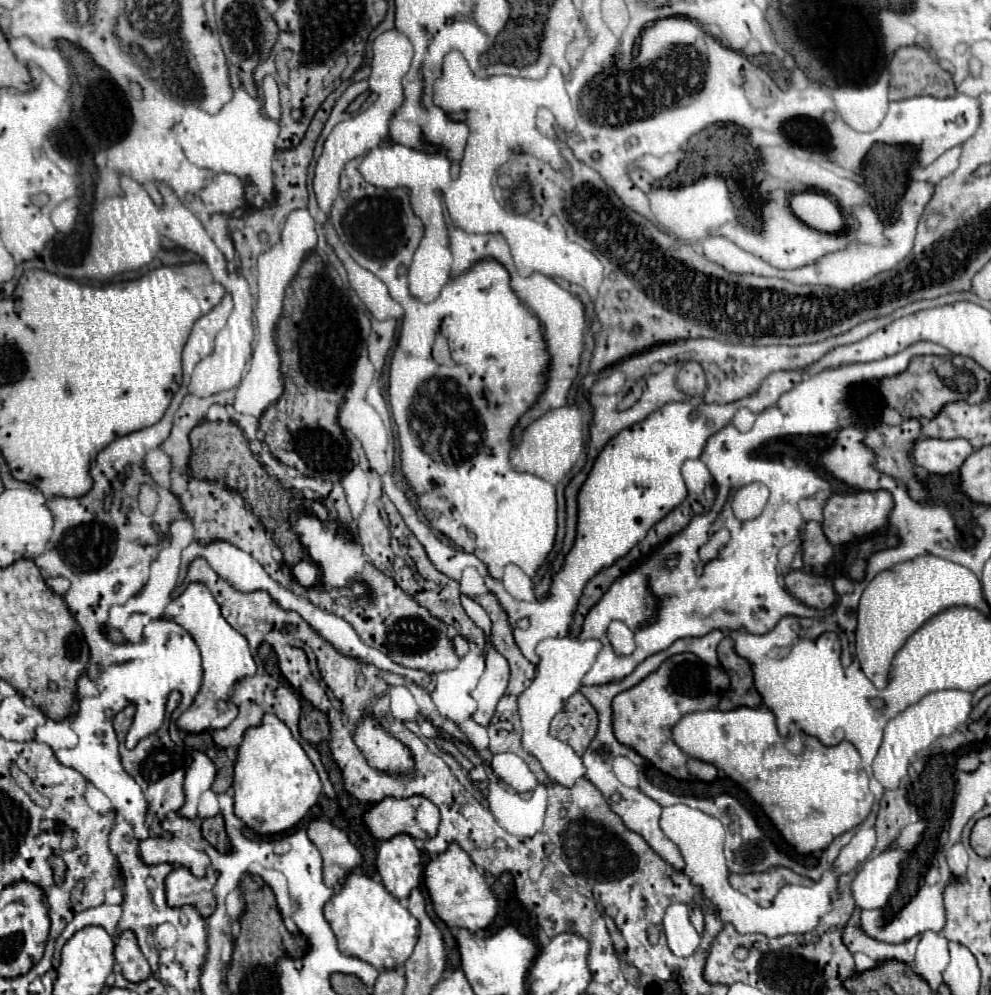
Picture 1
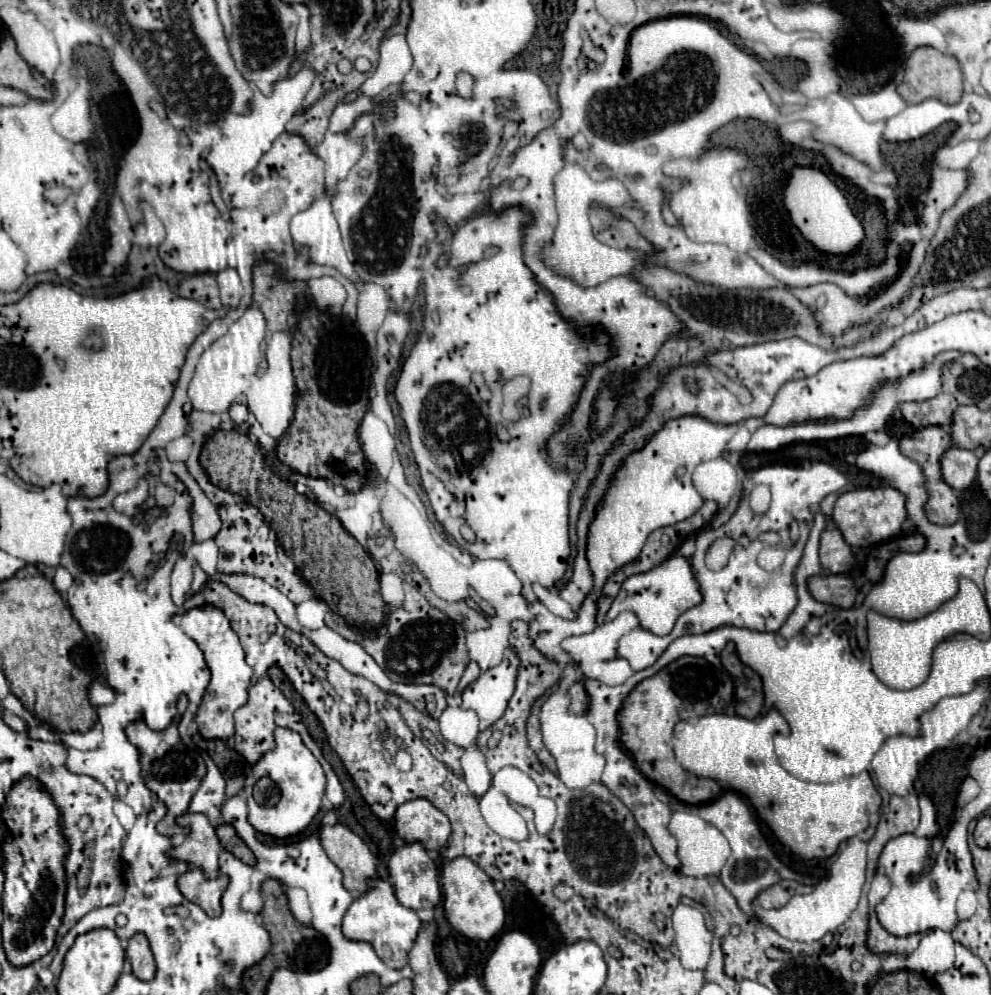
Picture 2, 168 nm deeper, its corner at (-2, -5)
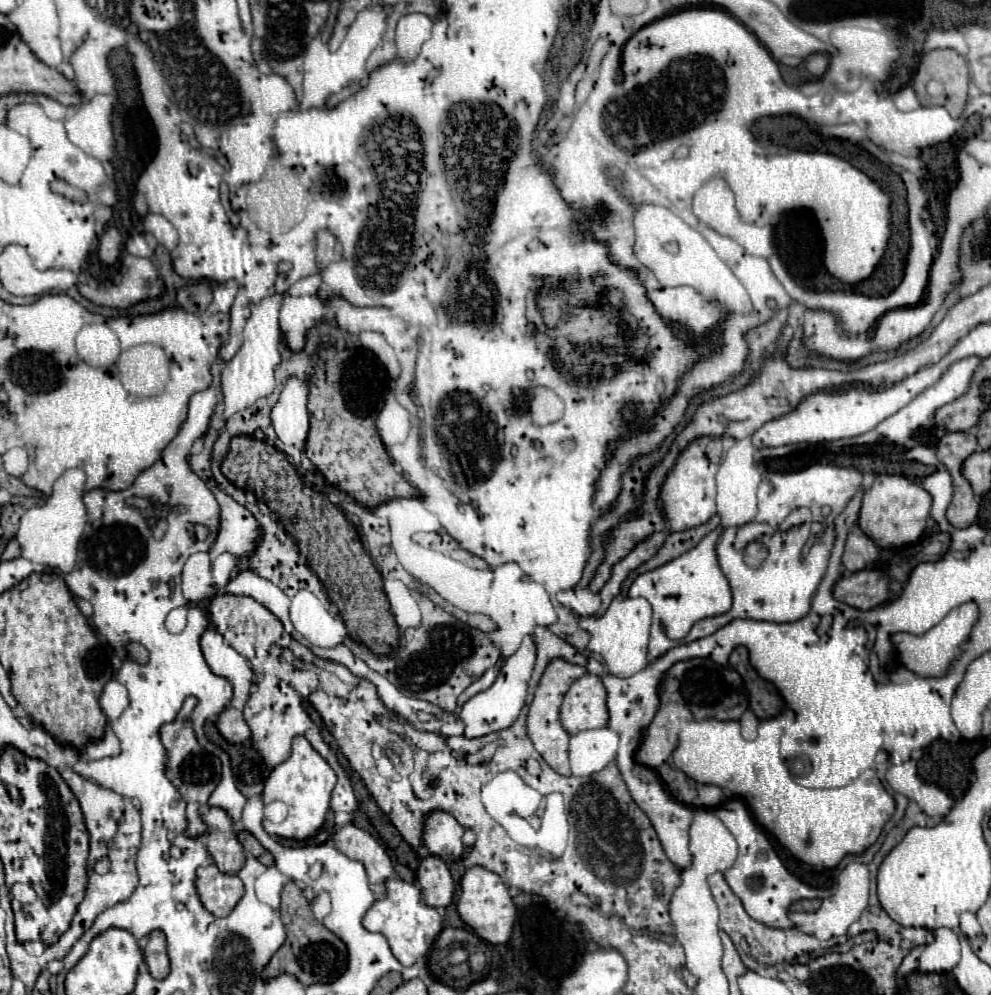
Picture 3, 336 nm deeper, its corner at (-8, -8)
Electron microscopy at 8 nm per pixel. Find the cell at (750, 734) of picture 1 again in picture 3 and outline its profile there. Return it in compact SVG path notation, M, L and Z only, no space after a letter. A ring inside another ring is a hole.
M778 718L762 720L754 740L744 740L740 722L734 720L690 722L680 732L674 766L700 784L720 786L742 798L756 822L772 832L800 862L816 870L836 868L846 854L862 854L878 840L884 824L894 814L896 802L874 770L864 772L856 782L842 788L812 790L796 784L778 754L782 732L784 724Z

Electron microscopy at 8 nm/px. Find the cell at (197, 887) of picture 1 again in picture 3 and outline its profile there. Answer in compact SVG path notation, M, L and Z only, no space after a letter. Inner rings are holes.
M216 864L198 868L196 888L202 904L214 916L228 916L244 896L242 880L236 874L220 872Z

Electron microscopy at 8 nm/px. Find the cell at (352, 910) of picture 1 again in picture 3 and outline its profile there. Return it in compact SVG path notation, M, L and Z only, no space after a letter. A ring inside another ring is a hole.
M390 878L386 882L386 888L388 888L386 898L374 902L374 906L364 916L362 924L372 932L384 934L398 962L402 966L412 966L420 956L424 956L430 950L430 944L442 930L442 916L438 914L436 908L424 902L422 888L418 884L410 884L400 878Z

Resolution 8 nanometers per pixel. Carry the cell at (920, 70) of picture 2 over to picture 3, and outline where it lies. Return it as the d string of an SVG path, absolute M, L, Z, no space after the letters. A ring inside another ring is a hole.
M932 50L924 54L918 72L914 76L914 90L922 106L944 106L950 112L950 116L954 118L962 116L966 96L968 96L968 82L970 82L966 64L968 64L966 58L954 50Z

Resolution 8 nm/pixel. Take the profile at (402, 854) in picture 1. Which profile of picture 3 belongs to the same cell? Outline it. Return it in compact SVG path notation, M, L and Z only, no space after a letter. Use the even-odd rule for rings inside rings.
M436 856L422 858L416 876L418 876L418 884L422 886L426 904L440 908L452 902L456 886L454 886L448 866L440 858Z

